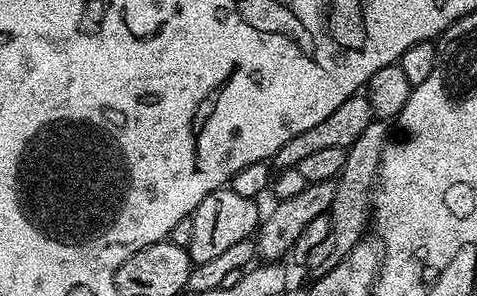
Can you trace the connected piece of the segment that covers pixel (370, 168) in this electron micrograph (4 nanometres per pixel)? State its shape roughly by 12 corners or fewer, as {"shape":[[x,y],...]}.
{"shape":[[372,121],[334,180],[333,269],[365,238],[388,124]]}

